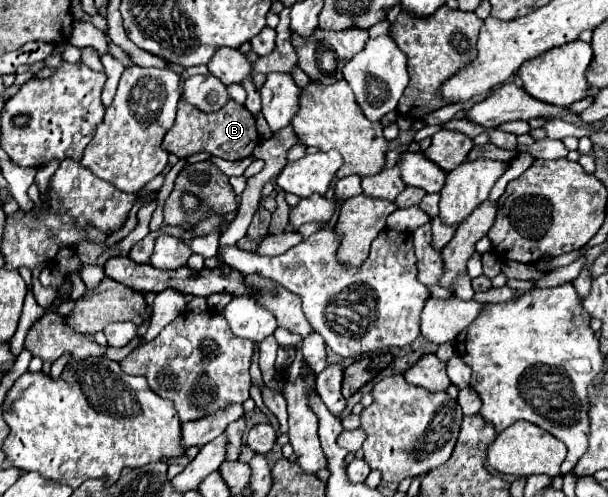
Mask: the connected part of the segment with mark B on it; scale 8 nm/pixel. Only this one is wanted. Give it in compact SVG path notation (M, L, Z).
M180 99L178 117L162 141L162 147L168 153L176 153L178 157L188 157L196 151L208 151L208 153L228 159L228 161L238 161L238 159L250 157L252 149L256 145L258 145L256 119L246 109L246 105L240 105L234 99L228 99L228 103L220 111L214 111L214 113L204 113L198 107L190 105L188 101Z

